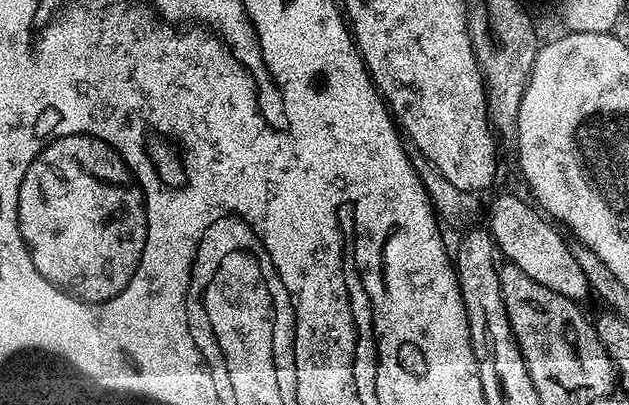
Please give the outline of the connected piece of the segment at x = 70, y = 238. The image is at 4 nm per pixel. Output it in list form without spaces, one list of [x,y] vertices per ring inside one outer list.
[[[72,129],[72,133],[52,133],[40,141],[40,149],[24,161],[24,173],[16,181],[16,237],[20,237],[20,249],[32,265],[32,273],[60,297],[84,305],[84,309],[104,309],[112,301],[120,301],[140,265],[144,265],[144,253],[148,253],[148,237],[152,237],[152,209],[148,209],[148,189],[140,181],[140,173],[132,169],[128,153],[100,137],[100,133],[88,133],[88,129]]]

